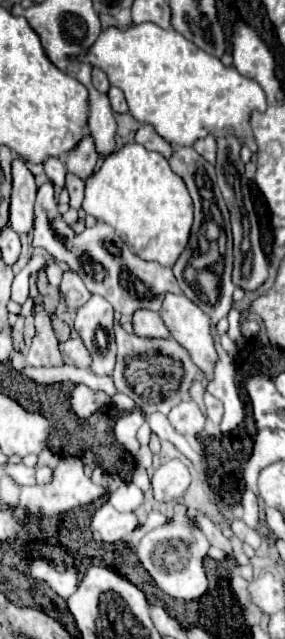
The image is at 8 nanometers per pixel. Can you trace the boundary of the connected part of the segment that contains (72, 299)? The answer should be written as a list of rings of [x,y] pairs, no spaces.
[[[64,271],[60,291],[70,309],[80,309],[80,305],[84,305],[84,301],[88,301],[90,297],[90,291],[86,289],[84,281],[74,271]]]

